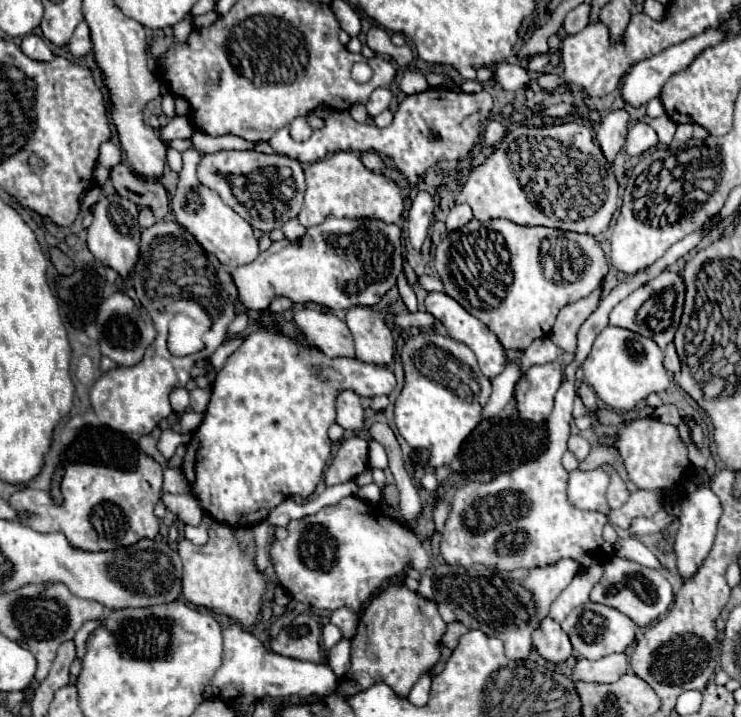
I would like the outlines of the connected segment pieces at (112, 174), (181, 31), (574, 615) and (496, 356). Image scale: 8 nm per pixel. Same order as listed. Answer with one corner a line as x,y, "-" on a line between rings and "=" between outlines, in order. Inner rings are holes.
119,163
109,171
109,179
115,187
115,191
133,201
139,207
151,207
157,221
165,219
169,213
169,201
165,189
157,181
143,181
135,177
127,163
=
191,15
187,17
187,19
183,19
181,23
177,23
175,27
173,27
173,41
175,43
185,43
185,39
189,37
189,33
191,33
191,23
193,23
193,19
191,19
=
591,601
573,609
571,615
561,623
561,627
569,635
573,649
581,657
587,657
587,659
601,659
609,653
625,651
631,645
631,641
635,639
635,631
637,631
637,625
621,611
617,611
613,607
605,607
601,603
591,603
=
429,293
425,297
425,309
435,315
437,321
441,321
445,327
447,327
447,333
451,339
459,341
459,343
465,343
475,355
477,355
477,361
479,361
479,367
481,371
493,379
495,375
499,375
503,371
503,363
505,363
505,355
503,355
503,345
499,343
499,339
485,327
485,323
481,323
477,317
469,315
469,311
465,311
453,297
445,295
445,293

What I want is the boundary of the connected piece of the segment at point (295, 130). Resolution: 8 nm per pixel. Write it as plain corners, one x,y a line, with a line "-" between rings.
297,117
297,119
293,119
291,125
289,125
289,133
291,133
291,137
293,137
295,141
305,141
305,139
309,139
309,135
313,133
313,129
311,129
309,123
305,121
305,117

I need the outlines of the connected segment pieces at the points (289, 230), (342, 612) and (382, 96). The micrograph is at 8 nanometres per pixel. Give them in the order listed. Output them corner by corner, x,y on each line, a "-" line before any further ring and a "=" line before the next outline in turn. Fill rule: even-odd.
295,217
295,219
289,219
289,221
281,227
281,231
283,231
283,235
285,235
287,239
291,239
291,241
299,241
299,239
305,235
305,227
301,227
301,223
299,223
297,217
=
341,607
341,609
337,609
337,611
333,611
333,613
331,613
331,623
335,623
335,625
343,631
343,637
351,639
351,637
355,635
355,631
357,631
359,615
357,615
357,613
353,613
351,609
=
375,89
367,101
367,111
371,117
379,115
381,111
385,111
389,107
391,101
391,91
389,89

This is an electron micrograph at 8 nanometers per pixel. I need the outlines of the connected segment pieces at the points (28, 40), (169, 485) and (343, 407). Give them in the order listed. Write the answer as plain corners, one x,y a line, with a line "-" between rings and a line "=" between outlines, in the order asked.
35,33
31,35
25,35
23,41
21,41
21,51
29,57
29,59
35,59
35,61
51,61
53,59
53,53
47,45
47,41
=
165,467
163,471
163,493
189,493
189,481
185,479
181,469
175,467
=
343,389
335,401
337,409
337,423
347,431
357,431
363,425
363,407
357,393

